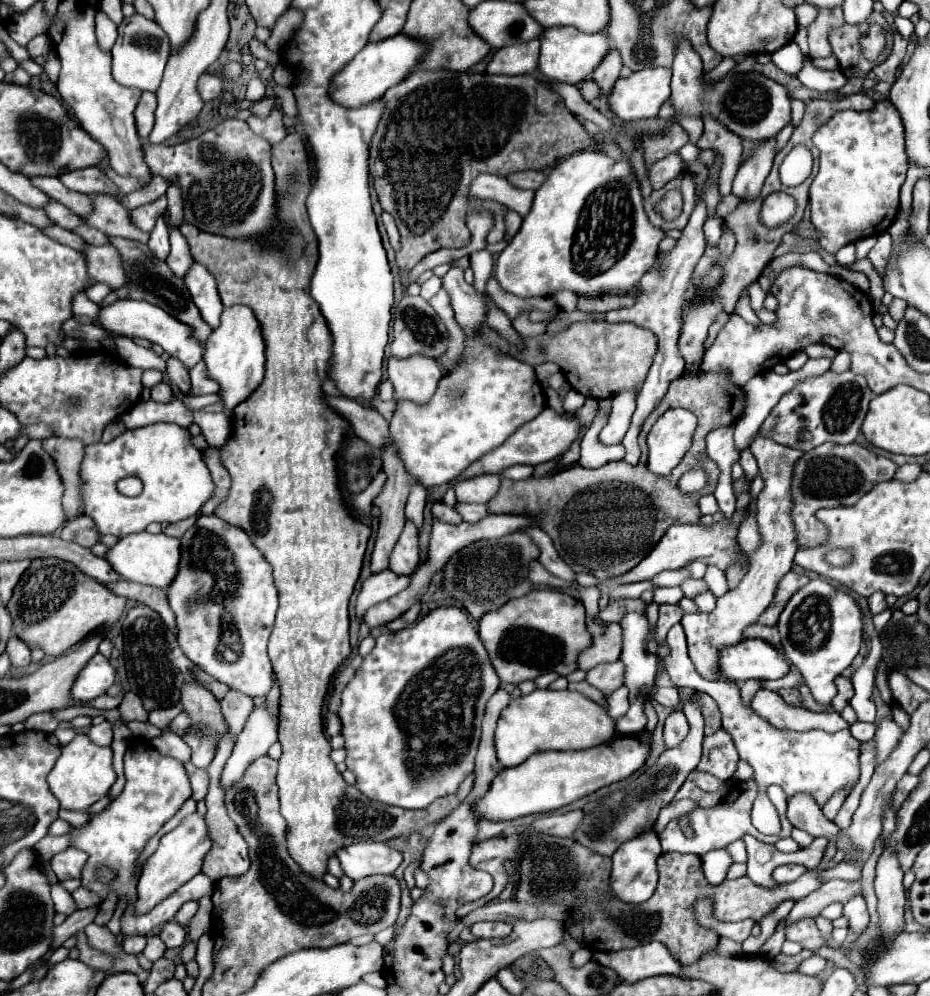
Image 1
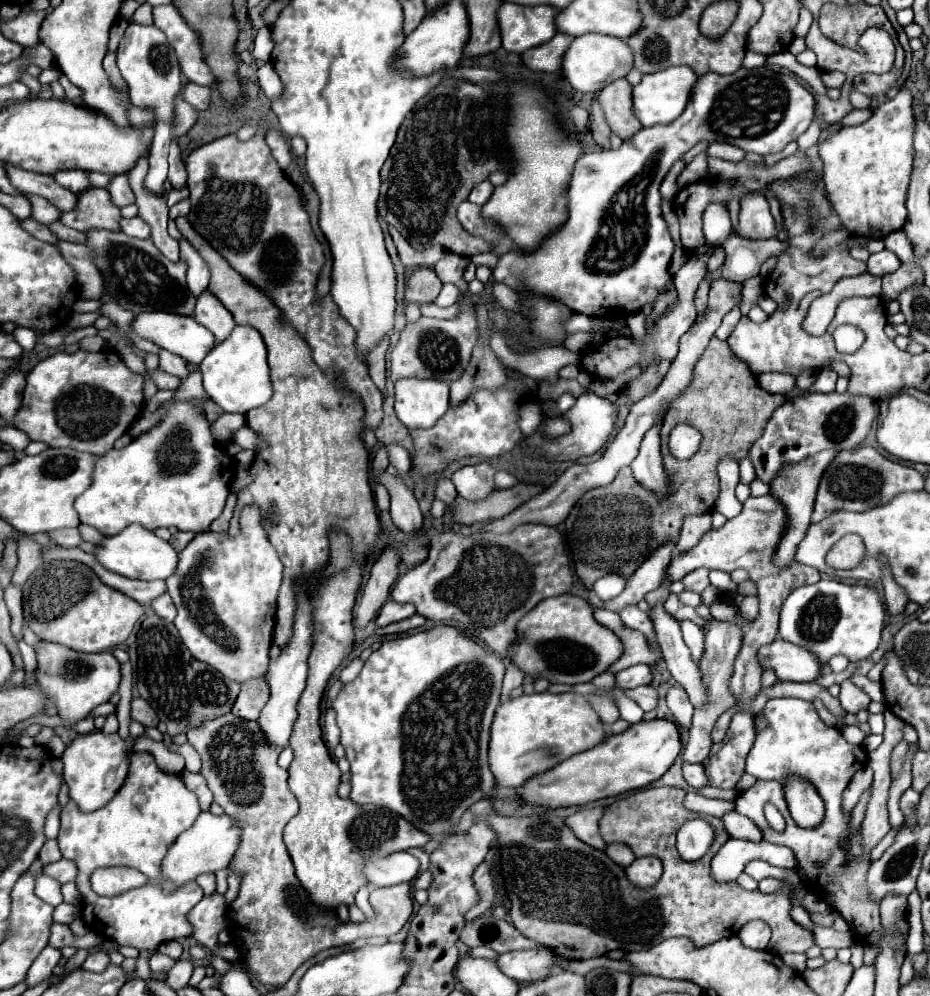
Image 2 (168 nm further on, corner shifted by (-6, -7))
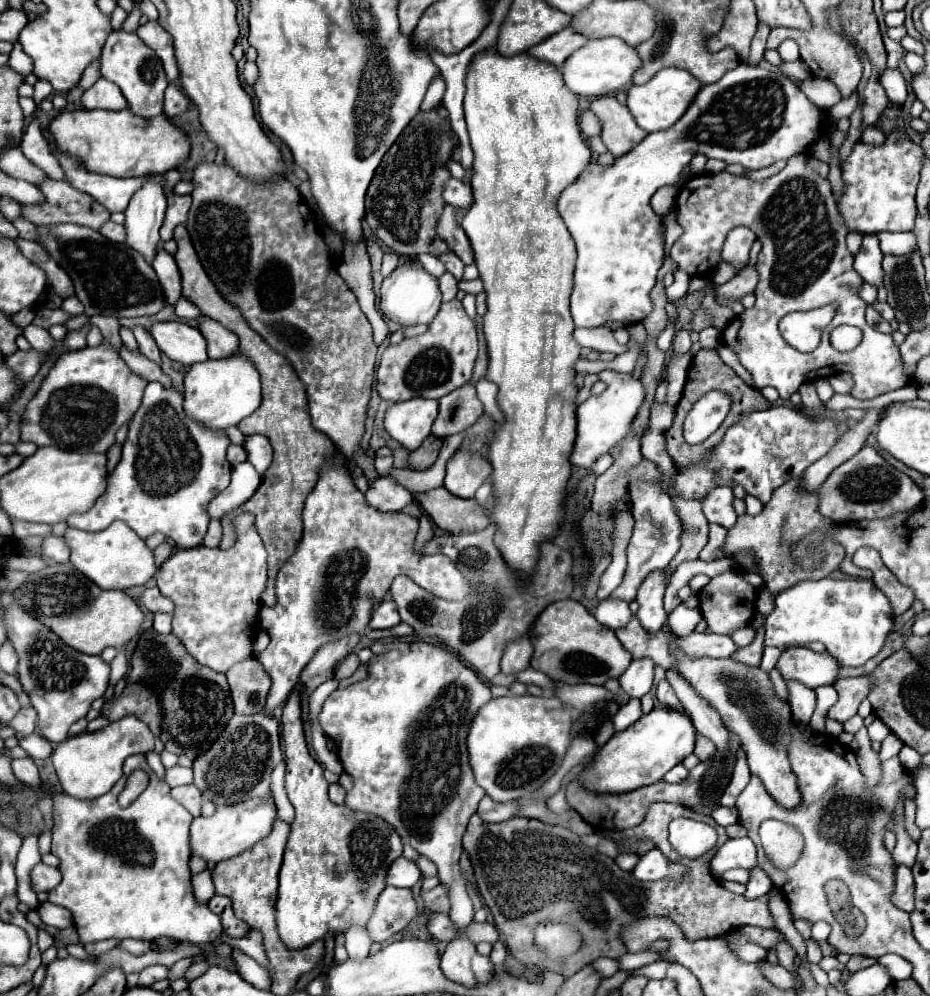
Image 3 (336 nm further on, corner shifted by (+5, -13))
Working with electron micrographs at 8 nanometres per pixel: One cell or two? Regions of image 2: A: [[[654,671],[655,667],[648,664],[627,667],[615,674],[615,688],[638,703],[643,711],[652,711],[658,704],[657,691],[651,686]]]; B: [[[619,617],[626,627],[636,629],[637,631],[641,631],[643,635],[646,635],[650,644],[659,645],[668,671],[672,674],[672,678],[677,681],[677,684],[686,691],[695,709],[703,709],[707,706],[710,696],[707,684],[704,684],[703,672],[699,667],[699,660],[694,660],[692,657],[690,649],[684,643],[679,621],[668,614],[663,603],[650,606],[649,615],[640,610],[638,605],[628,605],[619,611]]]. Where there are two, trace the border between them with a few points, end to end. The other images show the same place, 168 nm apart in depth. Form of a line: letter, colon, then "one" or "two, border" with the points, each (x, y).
A: two, border (650, 685), (643, 684), (621, 690)
B: two, border (649, 615), (652, 629), (656, 643)

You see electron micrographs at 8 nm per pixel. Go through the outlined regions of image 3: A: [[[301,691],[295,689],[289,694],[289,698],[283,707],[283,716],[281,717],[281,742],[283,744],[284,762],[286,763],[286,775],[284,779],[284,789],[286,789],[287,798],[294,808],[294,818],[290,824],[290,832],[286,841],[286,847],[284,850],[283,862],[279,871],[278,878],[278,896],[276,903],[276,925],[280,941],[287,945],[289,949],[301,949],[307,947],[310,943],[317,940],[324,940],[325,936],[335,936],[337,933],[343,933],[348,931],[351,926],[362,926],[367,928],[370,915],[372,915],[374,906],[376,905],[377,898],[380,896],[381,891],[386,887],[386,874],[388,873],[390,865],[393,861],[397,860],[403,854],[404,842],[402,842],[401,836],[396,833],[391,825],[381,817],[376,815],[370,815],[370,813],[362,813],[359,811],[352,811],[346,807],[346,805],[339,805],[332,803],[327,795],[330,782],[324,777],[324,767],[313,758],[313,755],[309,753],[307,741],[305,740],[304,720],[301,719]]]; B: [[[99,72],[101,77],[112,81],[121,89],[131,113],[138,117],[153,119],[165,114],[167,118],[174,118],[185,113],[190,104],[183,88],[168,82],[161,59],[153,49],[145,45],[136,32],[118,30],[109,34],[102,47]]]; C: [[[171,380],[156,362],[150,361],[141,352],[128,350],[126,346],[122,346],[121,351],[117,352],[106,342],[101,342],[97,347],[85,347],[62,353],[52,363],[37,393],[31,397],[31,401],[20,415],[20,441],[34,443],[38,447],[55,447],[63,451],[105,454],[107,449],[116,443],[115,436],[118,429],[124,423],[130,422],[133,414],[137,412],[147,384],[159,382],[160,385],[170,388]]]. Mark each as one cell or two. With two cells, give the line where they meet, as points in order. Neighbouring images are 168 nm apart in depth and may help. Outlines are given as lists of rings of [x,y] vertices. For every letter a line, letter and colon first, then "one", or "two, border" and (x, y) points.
A: one
B: two, border (169, 82), (163, 93), (162, 110), (164, 113)
C: two, border (120, 352), (120, 358), (135, 373), (148, 382)

